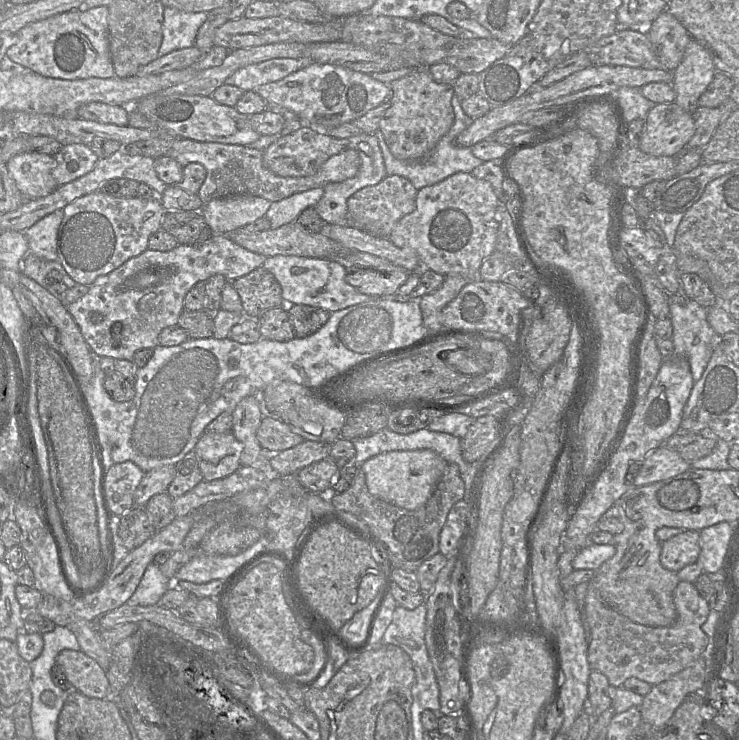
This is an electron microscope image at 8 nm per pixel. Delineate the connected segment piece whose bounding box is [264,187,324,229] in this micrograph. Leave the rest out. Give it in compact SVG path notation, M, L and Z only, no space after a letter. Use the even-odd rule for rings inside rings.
M323 187L295 193L287 198L271 203L264 215L271 223L271 229L296 221L300 213L308 207L315 207L324 194Z

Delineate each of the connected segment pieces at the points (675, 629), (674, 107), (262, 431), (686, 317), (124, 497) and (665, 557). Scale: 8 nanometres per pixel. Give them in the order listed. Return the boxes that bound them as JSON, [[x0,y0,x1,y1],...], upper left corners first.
[[585,579,710,687],[639,101,695,156],[256,415,305,452],[669,294,721,381],[105,461,145,517],[660,530,700,572]]

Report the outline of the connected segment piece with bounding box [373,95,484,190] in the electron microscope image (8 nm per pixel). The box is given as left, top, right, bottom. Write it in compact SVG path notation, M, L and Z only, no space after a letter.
M454 95L451 100L454 111L454 123L450 131L439 141L434 149L420 161L403 161L395 158L390 152L380 130L373 135L376 137L381 149L387 175L400 175L407 178L416 189L436 184L457 172L471 173L474 168L481 165L484 161L473 155L470 147L458 147L455 145L456 137L470 126L470 119L463 111L460 101Z

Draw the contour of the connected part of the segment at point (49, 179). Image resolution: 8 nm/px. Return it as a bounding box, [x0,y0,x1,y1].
[6,151,59,200]

